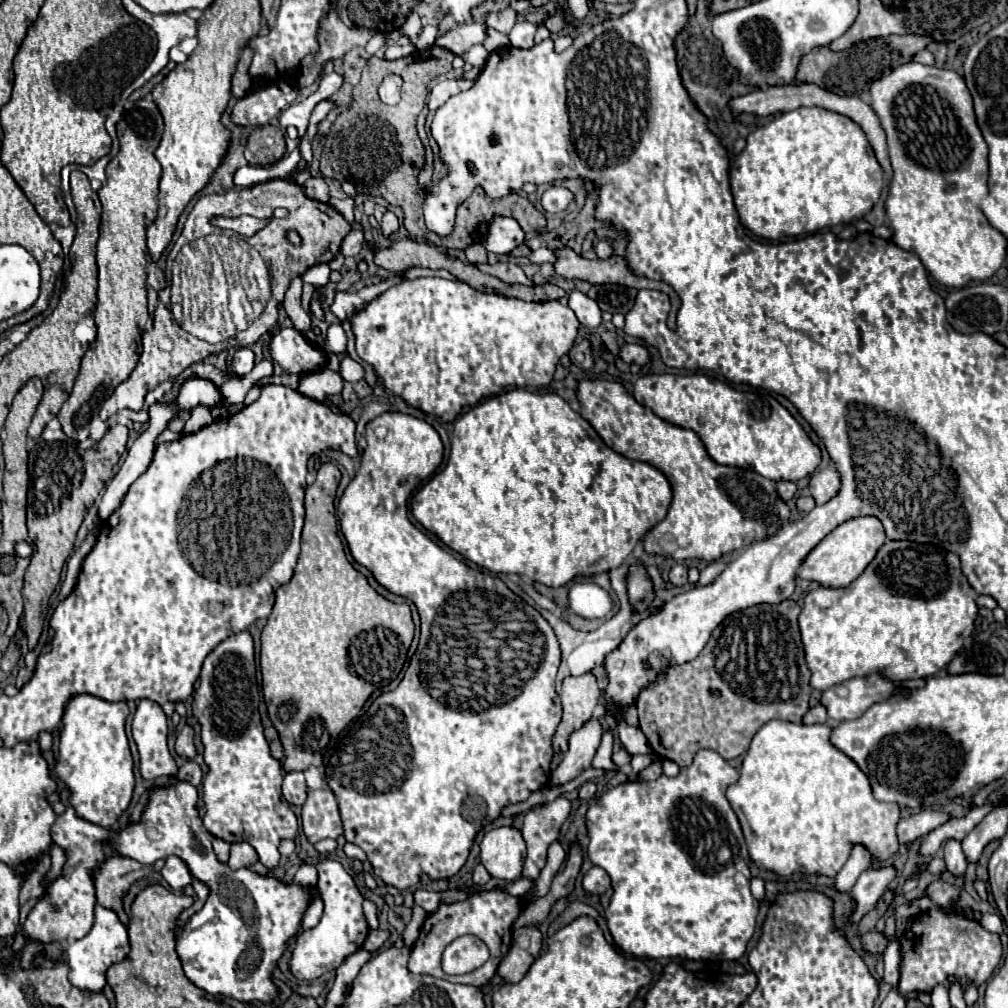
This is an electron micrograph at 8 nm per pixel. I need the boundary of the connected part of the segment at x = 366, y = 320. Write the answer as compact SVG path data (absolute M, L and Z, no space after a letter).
M420 277L402 281L380 293L362 313L354 315L356 353L362 361L374 365L380 383L402 397L408 405L440 417L444 423L456 421L480 401L494 397L510 387L544 387L552 381L562 355L574 345L578 319L568 305L560 301L526 303L520 299L482 293L462 281L442 277Z

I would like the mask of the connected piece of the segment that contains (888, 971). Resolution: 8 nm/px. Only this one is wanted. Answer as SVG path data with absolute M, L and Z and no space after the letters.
M898 940L889 943L883 953L884 975L882 982L888 983L891 986L897 985L899 982L899 969L902 956L900 953L900 945Z

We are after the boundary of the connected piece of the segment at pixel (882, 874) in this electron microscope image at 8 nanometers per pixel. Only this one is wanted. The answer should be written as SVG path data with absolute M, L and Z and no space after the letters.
M892 865L870 867L858 877L856 885L850 891L856 901L856 911L852 917L854 921L860 921L876 905L876 901L884 895L892 879L896 879L896 869Z

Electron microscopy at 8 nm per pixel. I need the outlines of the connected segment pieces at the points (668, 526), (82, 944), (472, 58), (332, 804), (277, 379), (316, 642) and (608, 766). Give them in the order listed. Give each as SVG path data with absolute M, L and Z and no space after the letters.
M582 381L578 385L578 401L582 405L580 415L592 423L596 433L602 437L602 441L612 447L616 453L624 455L626 459L646 461L660 469L674 491L672 505L668 509L668 515L644 537L644 551L648 555L660 555L670 557L678 562L686 559L700 559L700 561L718 561L726 553L738 551L754 541L762 541L772 537L788 519L790 519L790 507L776 495L776 483L770 479L764 479L756 471L742 471L740 467L728 467L716 463L708 453L700 437L684 427L676 427L672 423L662 421L656 417L648 407L640 405L620 383L616 381Z
M96 905L96 921L94 927L86 937L80 941L74 941L66 947L66 957L70 963L70 983L76 985L78 989L92 989L92 991L102 991L106 983L106 971L110 965L120 963L126 959L130 951L130 939L128 939L128 929L120 923L118 915L114 911L108 911L108 907Z
M474 45L468 53L464 53L464 59L474 67L482 67L488 59L488 51L482 45Z
M330 789L308 791L308 799L302 805L302 831L310 843L342 835L338 801Z
M300 373L300 375L272 375L270 377L266 377L261 379L256 383L256 386L267 385L267 384L277 384L277 385L288 385L288 387L292 387L292 389L298 389L298 385L300 385L300 381L304 379L306 375L304 373Z
M324 463L318 469L314 485L306 487L306 523L302 531L302 551L294 569L294 577L290 579L290 583L282 585L276 591L274 609L268 617L266 627L262 629L262 693L268 705L270 721L276 727L284 747L284 771L306 771L310 765L322 765L322 753L326 745L332 739L338 739L342 729L360 713L372 691L386 687L398 677L414 637L410 607L406 603L392 603L378 595L368 585L364 575L356 571L344 555L342 541L336 535L338 525L334 519L334 499L340 477L340 469L334 463Z
M609 729L603 734L601 744L596 752L596 757L592 761L592 767L600 767L600 769L606 769L606 771L616 771L618 769L614 765L614 761L612 761L614 738L612 729Z

